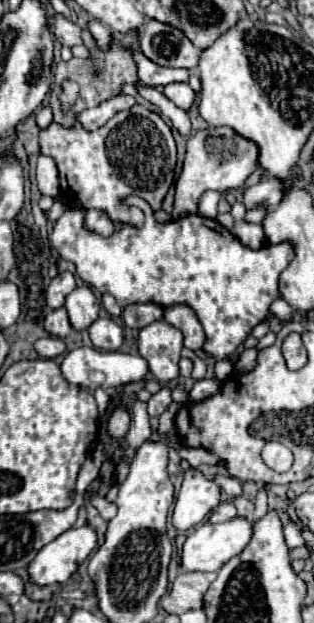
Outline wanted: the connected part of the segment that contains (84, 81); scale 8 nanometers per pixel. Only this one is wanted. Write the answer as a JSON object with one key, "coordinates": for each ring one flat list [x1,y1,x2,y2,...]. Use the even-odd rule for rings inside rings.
{"coordinates":[[87,30,81,32,81,38,83,38,83,44,87,46,89,50,89,58,71,58,69,62,59,62,57,68,55,68,55,82,51,86,51,92,49,92,49,106,53,110,53,122,57,122,59,126,65,126,65,128,73,128,75,126,75,116,85,110,85,108,93,108,93,106,99,106,101,102,113,98,113,96,119,96,121,94,121,88,123,84,137,84,137,66,133,66,133,58,131,58,131,49,133,44,137,41,137,31,127,32,123,37,120,37,118,33,113,34,113,42,111,42,109,50,103,52,103,50,97,50,97,46,93,46,93,38],[69,78,69,80,75,80,79,86,81,86,81,92,79,92,79,98,75,102,75,106,71,108,69,114,63,114,61,112,61,106,59,106,59,92,61,92,61,82]]}

